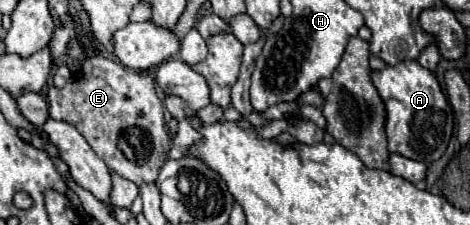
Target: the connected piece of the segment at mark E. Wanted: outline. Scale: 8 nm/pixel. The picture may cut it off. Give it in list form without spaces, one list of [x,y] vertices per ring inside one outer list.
[[[93,55],[79,65],[79,69],[65,83],[65,87],[59,89],[55,85],[49,85],[49,93],[47,93],[49,117],[71,123],[87,139],[87,143],[97,153],[97,157],[101,157],[105,165],[111,171],[119,173],[121,177],[131,179],[137,185],[157,181],[159,169],[167,161],[169,139],[163,119],[163,101],[155,91],[155,73],[157,67],[151,67],[147,71],[131,71],[115,59]]]

